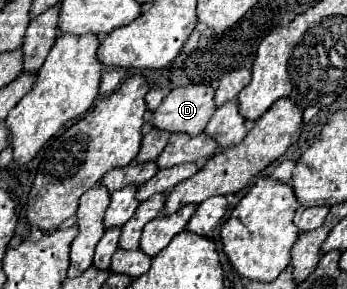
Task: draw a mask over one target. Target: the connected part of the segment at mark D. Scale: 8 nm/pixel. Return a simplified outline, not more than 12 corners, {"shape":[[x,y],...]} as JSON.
{"shape":[[209,85],[173,89],[153,111],[161,131],[199,135],[213,113]]}

